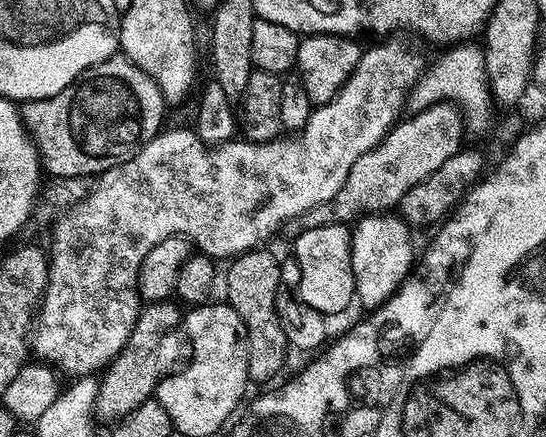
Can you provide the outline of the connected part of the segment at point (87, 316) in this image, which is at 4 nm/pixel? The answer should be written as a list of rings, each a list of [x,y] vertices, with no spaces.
[[[382,41],[379,42],[382,43],[379,47],[367,46],[363,50],[352,77],[348,77],[348,81],[340,89],[337,97],[330,103],[315,106],[308,117],[307,124],[304,125],[302,131],[297,132],[296,137],[279,137],[273,139],[271,143],[251,143],[249,141],[238,143],[239,141],[231,141],[229,143],[207,145],[198,136],[198,132],[193,129],[187,129],[187,131],[169,131],[169,129],[166,129],[159,133],[155,139],[149,139],[128,161],[103,171],[101,175],[97,176],[96,182],[91,186],[89,193],[79,203],[71,206],[65,212],[67,215],[54,227],[54,240],[51,241],[50,247],[48,246],[48,262],[50,264],[48,277],[50,279],[46,282],[46,292],[42,295],[41,304],[36,312],[36,322],[32,327],[33,354],[35,351],[38,354],[35,356],[41,362],[57,369],[59,372],[67,371],[70,377],[90,377],[101,372],[118,356],[120,349],[124,349],[128,337],[134,332],[138,312],[144,306],[144,300],[138,285],[138,274],[142,268],[144,257],[148,257],[148,253],[152,253],[152,249],[156,245],[160,245],[160,241],[164,241],[169,235],[184,235],[193,240],[201,254],[208,255],[215,261],[221,261],[221,259],[226,261],[231,257],[243,255],[245,251],[255,250],[261,244],[258,242],[273,227],[279,226],[278,228],[281,228],[287,221],[295,219],[299,215],[305,215],[308,209],[334,199],[336,193],[340,193],[340,185],[344,185],[344,177],[348,177],[348,169],[352,169],[352,165],[356,165],[356,157],[368,153],[368,149],[375,147],[390,132],[398,117],[396,116],[398,109],[401,105],[403,107],[408,90],[420,74],[420,67],[414,64],[413,57],[400,44],[390,42],[394,41]]]

